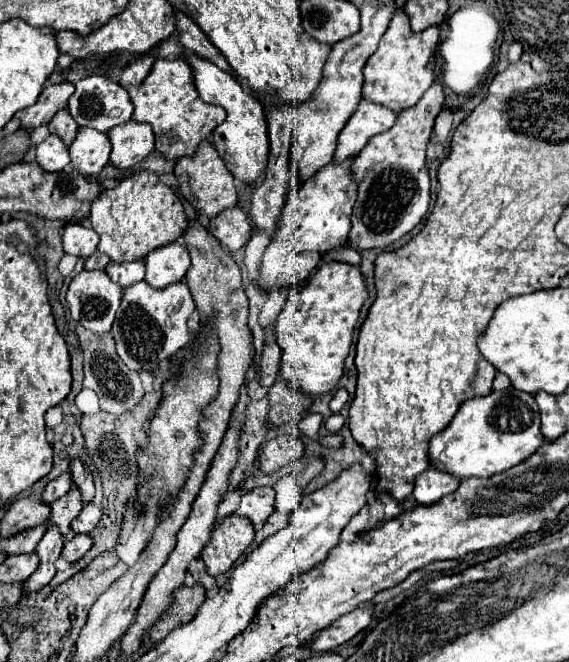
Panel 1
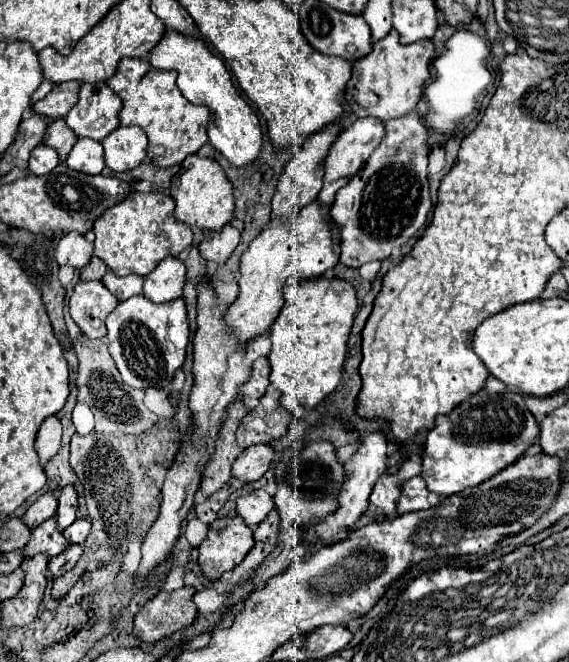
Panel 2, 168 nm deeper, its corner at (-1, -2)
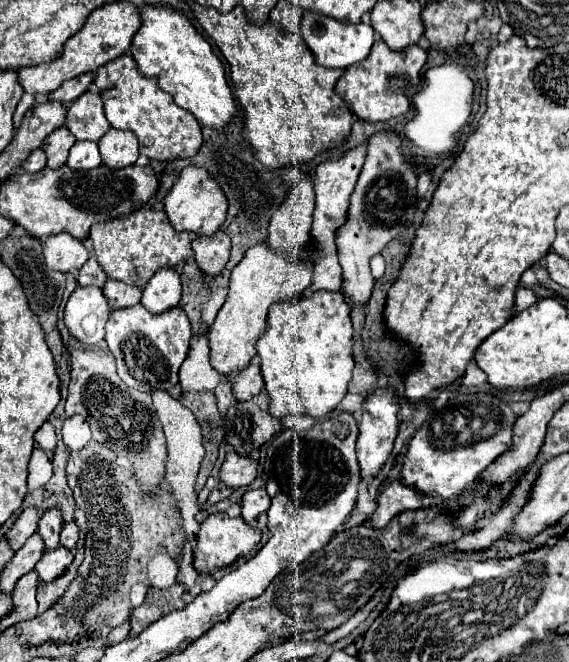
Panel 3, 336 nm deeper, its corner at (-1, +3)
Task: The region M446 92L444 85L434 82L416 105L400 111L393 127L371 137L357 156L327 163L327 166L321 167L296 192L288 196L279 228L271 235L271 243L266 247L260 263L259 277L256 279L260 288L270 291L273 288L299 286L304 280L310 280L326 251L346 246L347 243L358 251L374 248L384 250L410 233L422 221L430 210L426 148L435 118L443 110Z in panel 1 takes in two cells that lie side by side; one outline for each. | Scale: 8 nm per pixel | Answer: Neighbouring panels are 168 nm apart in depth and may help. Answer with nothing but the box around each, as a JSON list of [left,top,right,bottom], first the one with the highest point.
[[348,82,446,250],[256,156,358,291]]

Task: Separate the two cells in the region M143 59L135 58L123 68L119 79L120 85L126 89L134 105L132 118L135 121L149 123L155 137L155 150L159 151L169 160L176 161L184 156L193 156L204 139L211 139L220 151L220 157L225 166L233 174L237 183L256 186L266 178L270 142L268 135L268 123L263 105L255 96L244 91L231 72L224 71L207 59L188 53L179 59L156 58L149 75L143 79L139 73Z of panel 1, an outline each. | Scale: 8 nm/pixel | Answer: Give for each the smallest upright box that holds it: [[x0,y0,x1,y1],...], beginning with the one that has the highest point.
[[184,53,270,186],[119,57,226,160]]

